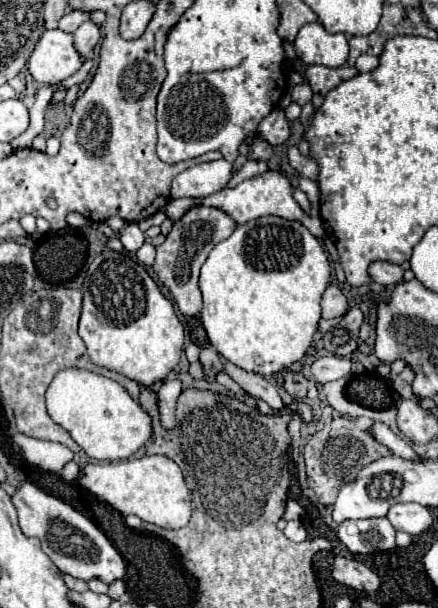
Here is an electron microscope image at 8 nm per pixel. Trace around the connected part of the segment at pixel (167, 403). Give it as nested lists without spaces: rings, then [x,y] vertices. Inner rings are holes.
[[[178,378],[166,380],[162,384],[162,388],[158,390],[158,406],[160,406],[164,428],[174,426],[174,404],[176,404],[176,398],[180,392],[182,392],[182,382]]]

